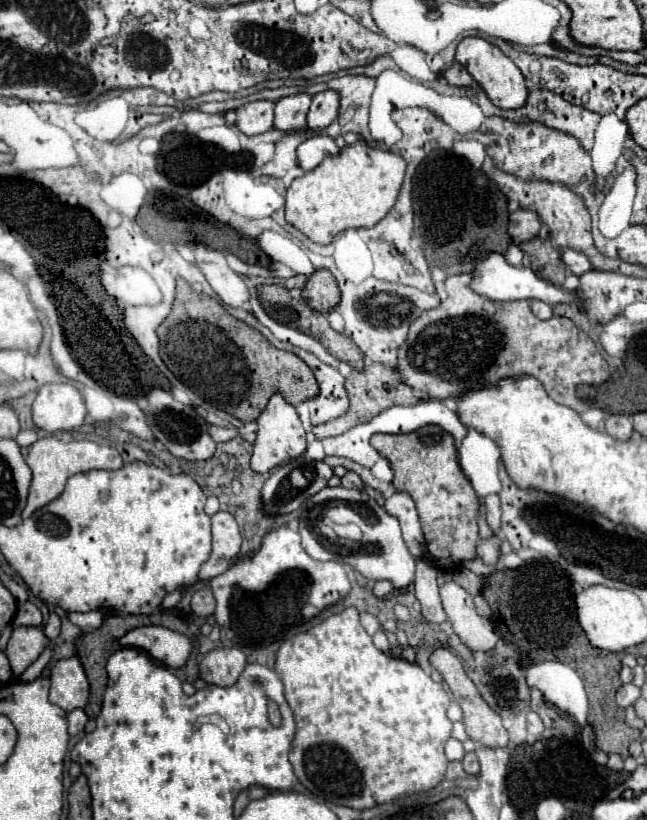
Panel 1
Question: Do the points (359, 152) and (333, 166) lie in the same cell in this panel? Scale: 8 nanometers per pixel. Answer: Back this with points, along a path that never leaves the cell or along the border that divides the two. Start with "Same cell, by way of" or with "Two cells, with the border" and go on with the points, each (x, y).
Same cell, by way of (357, 170)

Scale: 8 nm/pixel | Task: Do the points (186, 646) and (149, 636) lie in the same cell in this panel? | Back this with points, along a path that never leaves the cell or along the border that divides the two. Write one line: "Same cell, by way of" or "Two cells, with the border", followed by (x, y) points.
Same cell, by way of (161, 634)

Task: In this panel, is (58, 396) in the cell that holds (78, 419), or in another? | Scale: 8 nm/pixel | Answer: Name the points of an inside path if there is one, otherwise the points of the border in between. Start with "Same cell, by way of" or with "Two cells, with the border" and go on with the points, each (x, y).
Same cell, by way of (64, 396)

